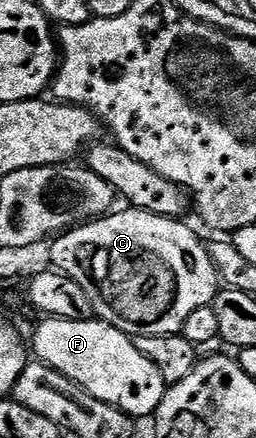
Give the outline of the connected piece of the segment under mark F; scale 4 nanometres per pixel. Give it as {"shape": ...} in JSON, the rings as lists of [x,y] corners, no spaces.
{"shape":[[[45,318],[40,322],[42,324],[33,336],[33,344],[31,340],[32,355],[34,352],[40,363],[59,370],[59,374],[71,378],[71,382],[87,390],[87,394],[99,398],[99,402],[107,402],[128,416],[149,418],[157,411],[167,385],[159,370],[155,370],[155,365],[139,354],[134,337],[96,318]]]}

